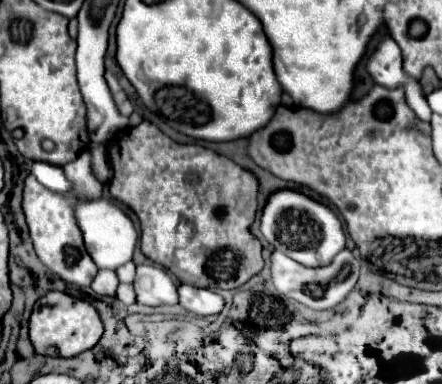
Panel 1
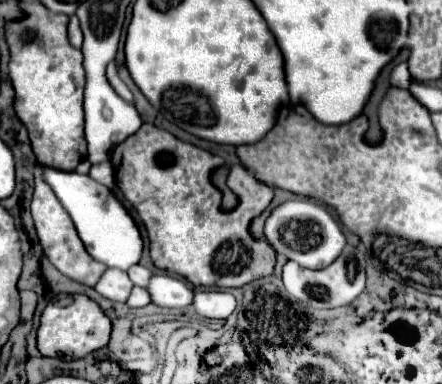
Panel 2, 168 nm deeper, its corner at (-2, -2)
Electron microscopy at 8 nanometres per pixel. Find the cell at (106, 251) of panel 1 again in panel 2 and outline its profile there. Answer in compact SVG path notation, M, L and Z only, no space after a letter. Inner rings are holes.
M45 166L41 170L43 170L43 180L51 186L63 208L69 212L79 232L79 238L83 240L87 252L97 262L103 262L107 268L119 268L119 270L127 270L139 262L143 250L141 234L135 222L131 220L131 216L125 212L125 208L119 204L119 200L111 194L107 186L77 172L63 172Z

